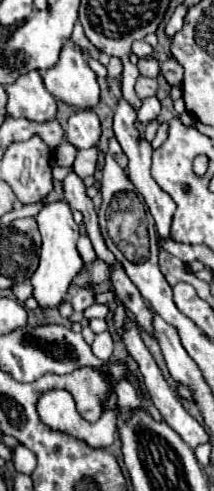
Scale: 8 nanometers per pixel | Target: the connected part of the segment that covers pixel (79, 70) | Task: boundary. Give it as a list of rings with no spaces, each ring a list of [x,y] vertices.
[[[63,45],[59,63],[41,73],[47,91],[73,107],[87,109],[99,101],[99,85],[95,73],[89,69],[85,55],[71,47]]]

